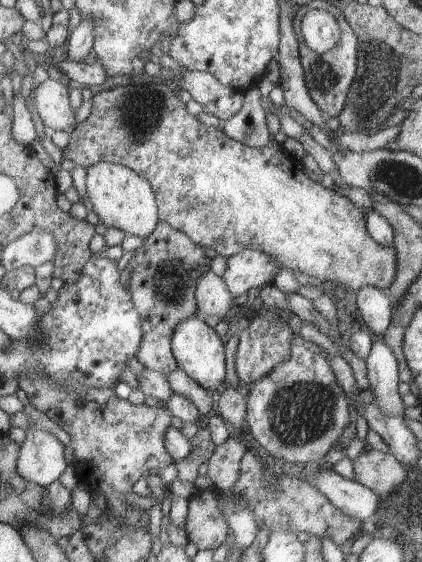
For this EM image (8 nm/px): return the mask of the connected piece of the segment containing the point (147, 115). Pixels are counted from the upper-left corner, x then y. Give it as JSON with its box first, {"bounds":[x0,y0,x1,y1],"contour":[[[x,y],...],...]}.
{"bounds":[62,78,397,294],"contour":[[[143,78],[132,80],[129,86],[121,86],[102,91],[93,97],[92,111],[86,120],[80,122],[70,134],[70,141],[62,149],[64,158],[83,168],[90,167],[100,161],[114,165],[123,165],[146,178],[151,184],[158,202],[158,217],[175,230],[185,233],[196,245],[215,250],[219,256],[230,257],[245,249],[253,249],[268,254],[276,265],[287,270],[293,270],[301,278],[313,279],[314,282],[331,282],[344,288],[346,292],[356,294],[363,288],[372,288],[381,292],[389,290],[396,279],[397,253],[393,245],[382,245],[376,241],[367,230],[362,208],[355,206],[346,197],[313,182],[305,174],[301,174],[301,163],[293,156],[282,152],[283,146],[277,142],[267,143],[262,149],[254,149],[230,139],[221,129],[200,122],[195,115],[187,111],[185,103],[178,96],[178,89],[160,80]]]}

